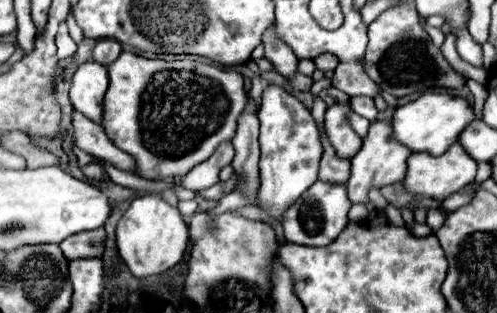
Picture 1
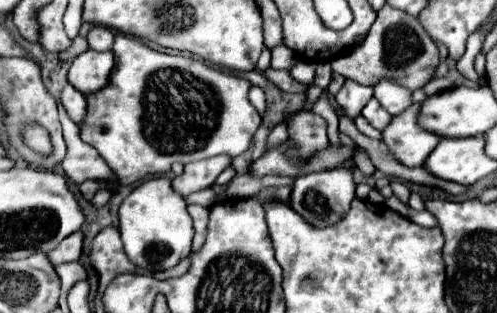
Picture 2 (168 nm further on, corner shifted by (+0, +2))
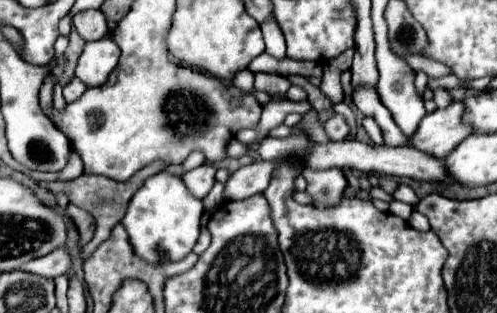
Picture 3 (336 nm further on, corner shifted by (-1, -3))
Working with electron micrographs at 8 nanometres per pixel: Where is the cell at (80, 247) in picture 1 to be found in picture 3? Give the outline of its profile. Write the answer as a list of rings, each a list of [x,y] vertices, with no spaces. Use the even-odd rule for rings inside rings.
[[[60,247],[58,251],[52,251],[50,255],[42,257],[42,259],[32,259],[30,263],[24,263],[22,271],[30,271],[42,277],[58,277],[70,271],[70,253],[66,247]]]

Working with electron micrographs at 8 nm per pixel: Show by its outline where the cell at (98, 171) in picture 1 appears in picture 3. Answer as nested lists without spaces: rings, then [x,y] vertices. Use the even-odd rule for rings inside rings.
[[[68,203],[66,213],[74,219],[78,231],[80,231],[80,245],[84,247],[94,237],[94,229],[96,229],[94,217],[88,211],[82,211],[78,205],[72,205],[72,203]]]

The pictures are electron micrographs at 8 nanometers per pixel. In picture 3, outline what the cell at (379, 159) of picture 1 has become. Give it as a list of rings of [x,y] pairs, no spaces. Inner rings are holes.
[[[454,101],[446,109],[426,113],[416,133],[408,137],[408,145],[436,159],[444,159],[470,133],[470,127],[462,123],[462,103]]]

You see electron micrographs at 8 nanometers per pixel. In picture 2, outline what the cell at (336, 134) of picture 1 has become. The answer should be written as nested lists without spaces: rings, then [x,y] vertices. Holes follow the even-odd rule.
[[[351,78],[345,80],[343,88],[335,96],[337,104],[343,108],[343,112],[349,118],[355,118],[357,114],[361,114],[363,106],[369,102],[369,98],[373,98],[373,86],[363,86],[359,82],[353,82]]]

